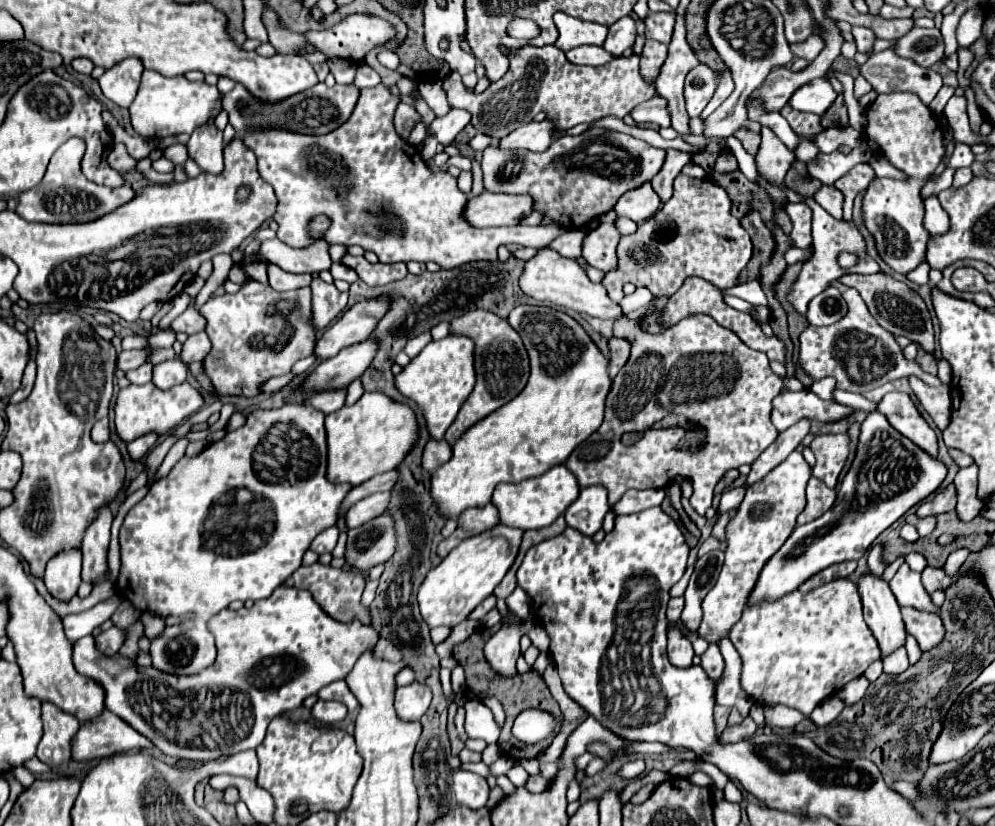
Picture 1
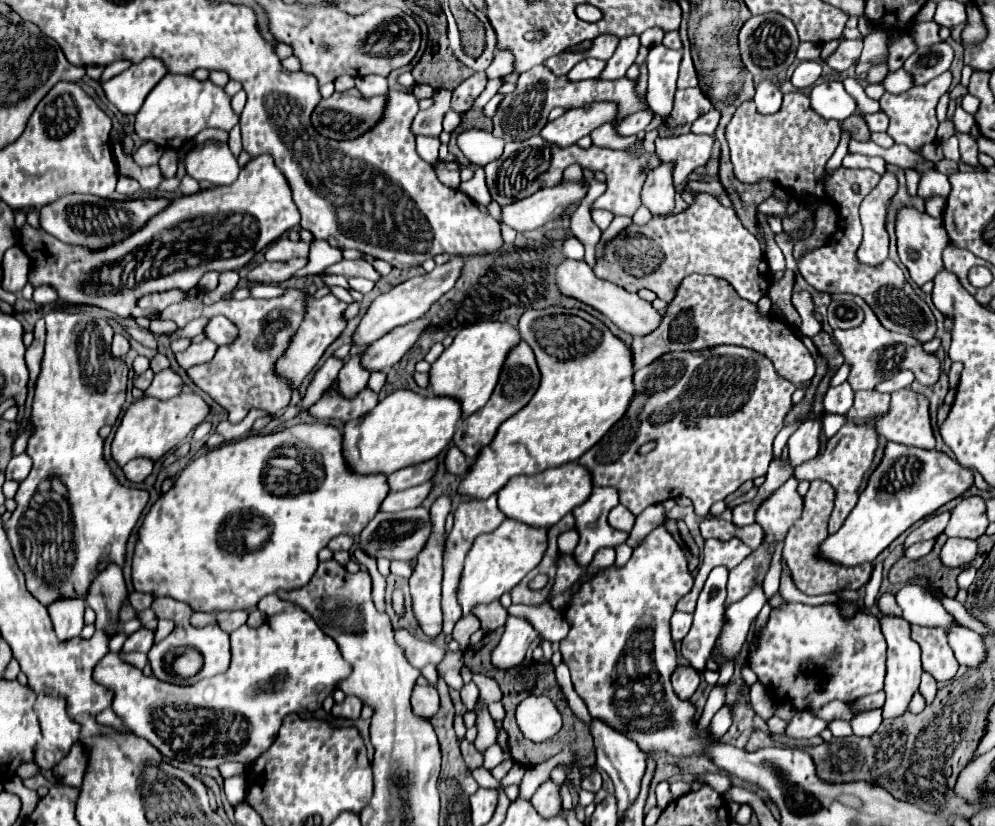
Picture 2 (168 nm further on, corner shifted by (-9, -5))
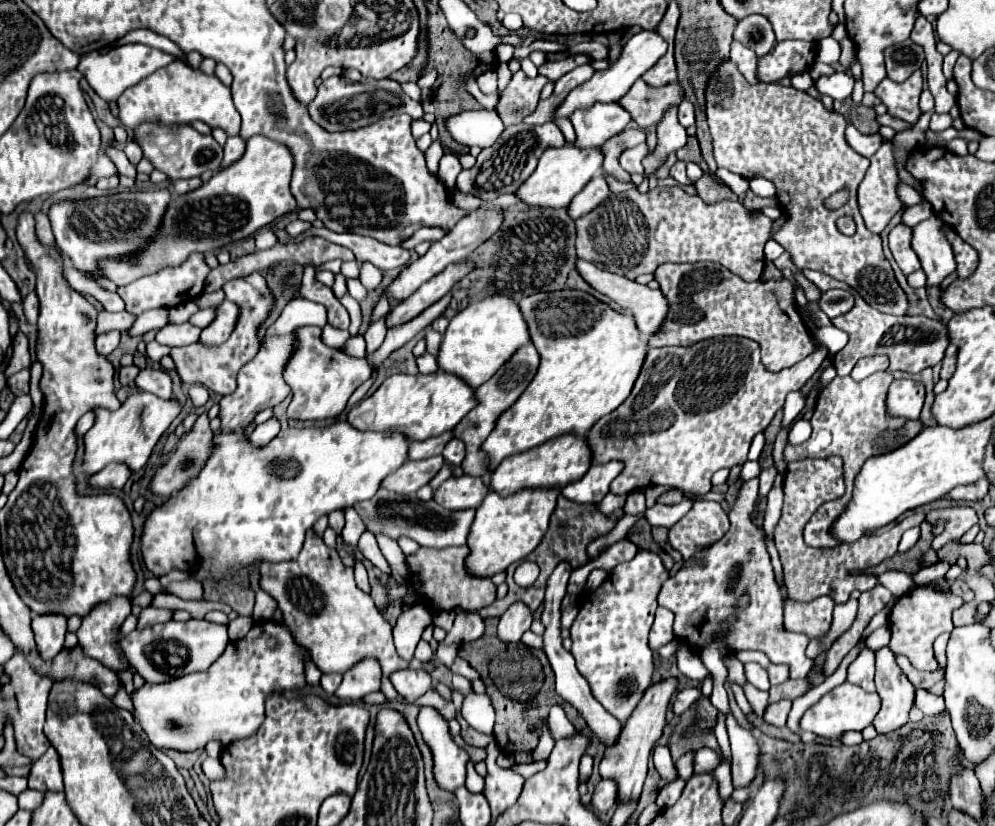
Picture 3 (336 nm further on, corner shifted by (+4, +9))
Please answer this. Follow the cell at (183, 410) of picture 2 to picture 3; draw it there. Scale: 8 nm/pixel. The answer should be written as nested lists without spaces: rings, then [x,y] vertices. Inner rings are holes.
[[[151,392],[131,394],[119,410],[105,412],[103,408],[95,410],[95,424],[85,434],[85,472],[95,474],[111,462],[123,462],[131,470],[139,470],[147,464],[157,440],[169,428],[169,424],[179,416],[181,402],[177,398],[163,400]]]

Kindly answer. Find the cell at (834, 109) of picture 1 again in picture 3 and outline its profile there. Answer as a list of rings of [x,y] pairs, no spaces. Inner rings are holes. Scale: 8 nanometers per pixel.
[[[863,104],[853,106],[849,110],[849,122],[861,132],[861,134],[873,134],[879,130],[879,124],[875,120],[873,108],[865,108]]]

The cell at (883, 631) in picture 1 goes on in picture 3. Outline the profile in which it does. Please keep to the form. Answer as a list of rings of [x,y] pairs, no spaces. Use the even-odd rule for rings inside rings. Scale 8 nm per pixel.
[[[889,646],[879,648],[875,652],[875,658],[875,686],[881,698],[881,708],[875,716],[873,726],[879,734],[887,734],[901,728],[909,720],[909,708],[915,700],[915,688],[895,662],[895,654]]]

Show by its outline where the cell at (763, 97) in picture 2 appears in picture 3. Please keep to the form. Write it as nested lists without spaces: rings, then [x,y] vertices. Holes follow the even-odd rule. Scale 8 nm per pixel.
[[[731,44],[731,60],[739,66],[739,72],[753,84],[759,82],[759,78],[755,78],[755,62],[757,56],[753,50],[739,46],[739,44]]]

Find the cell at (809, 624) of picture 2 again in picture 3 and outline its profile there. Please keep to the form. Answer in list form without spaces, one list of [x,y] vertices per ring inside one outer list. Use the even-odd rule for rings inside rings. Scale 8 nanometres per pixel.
[[[863,642],[863,648],[861,648],[859,656],[847,668],[847,682],[857,684],[857,686],[861,686],[867,692],[873,692],[875,690],[873,674],[875,674],[875,654]]]

